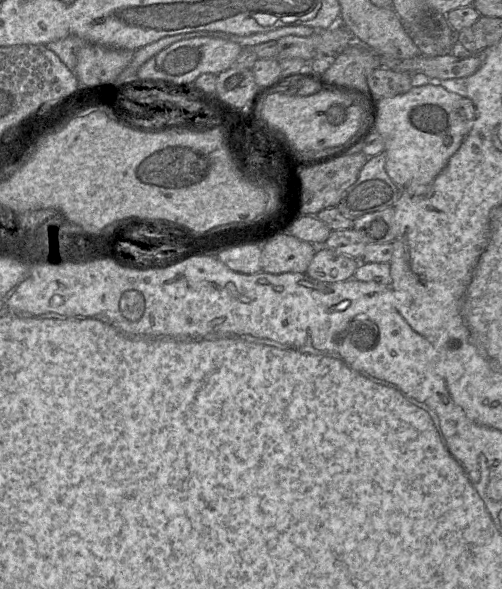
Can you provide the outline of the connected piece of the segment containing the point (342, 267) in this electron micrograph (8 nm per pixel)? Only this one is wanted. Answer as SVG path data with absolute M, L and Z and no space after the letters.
M317 246L306 274L320 282L340 282L353 278L359 260L333 251L325 246Z

